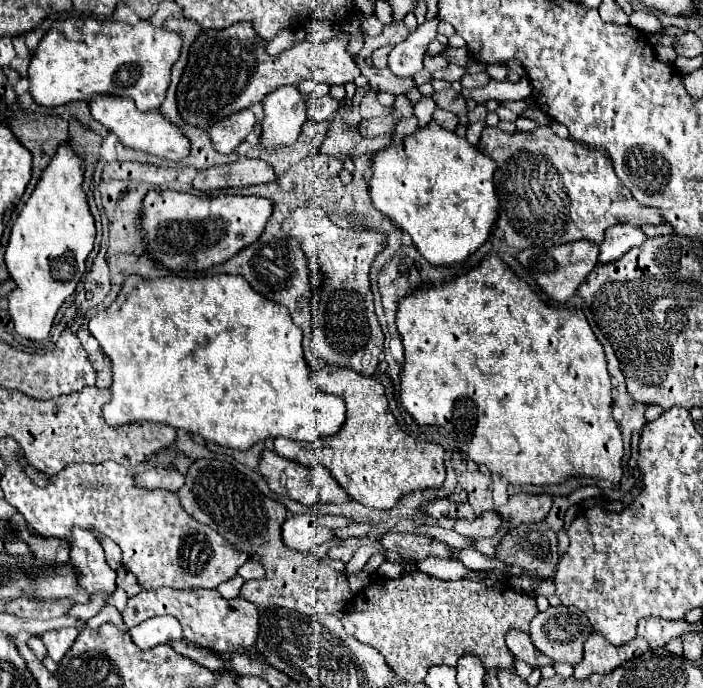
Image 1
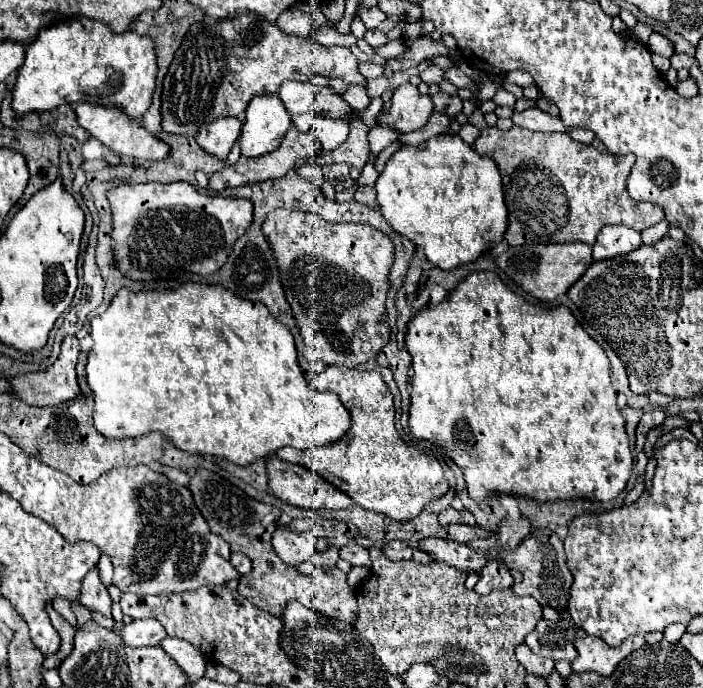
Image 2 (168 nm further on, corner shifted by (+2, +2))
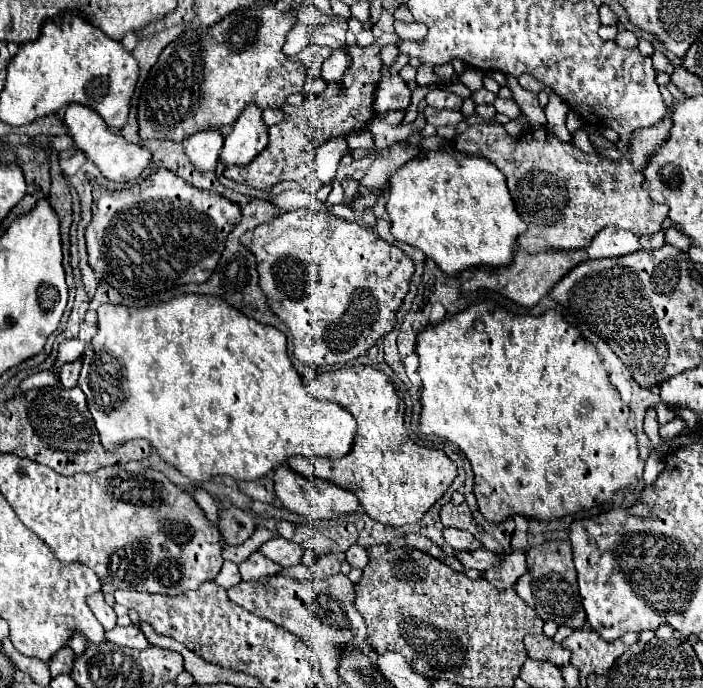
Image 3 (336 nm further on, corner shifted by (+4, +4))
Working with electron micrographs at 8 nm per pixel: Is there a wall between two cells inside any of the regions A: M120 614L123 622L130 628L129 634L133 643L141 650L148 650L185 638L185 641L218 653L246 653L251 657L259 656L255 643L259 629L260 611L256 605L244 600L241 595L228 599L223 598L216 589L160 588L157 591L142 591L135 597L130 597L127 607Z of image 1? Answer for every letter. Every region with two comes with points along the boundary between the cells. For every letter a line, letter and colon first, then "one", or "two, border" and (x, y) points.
A: two, border (130, 629), (149, 617), (167, 614), (173, 616), (180, 623), (183, 637)

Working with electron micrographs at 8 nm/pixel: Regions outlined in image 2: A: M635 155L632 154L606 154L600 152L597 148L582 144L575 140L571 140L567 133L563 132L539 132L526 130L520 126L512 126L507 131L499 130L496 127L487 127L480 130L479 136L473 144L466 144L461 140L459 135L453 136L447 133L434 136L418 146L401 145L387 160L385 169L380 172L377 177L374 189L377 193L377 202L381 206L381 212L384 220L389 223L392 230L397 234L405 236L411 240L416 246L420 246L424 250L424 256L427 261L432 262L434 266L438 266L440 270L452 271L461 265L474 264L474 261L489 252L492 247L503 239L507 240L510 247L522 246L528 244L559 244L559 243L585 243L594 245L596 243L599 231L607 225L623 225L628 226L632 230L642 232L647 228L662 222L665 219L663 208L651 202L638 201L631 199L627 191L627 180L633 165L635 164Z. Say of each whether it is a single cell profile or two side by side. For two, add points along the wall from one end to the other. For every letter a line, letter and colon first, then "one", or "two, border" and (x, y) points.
A: two, border (469, 145), (480, 154), (489, 156), (501, 176), (507, 210), (504, 238)

